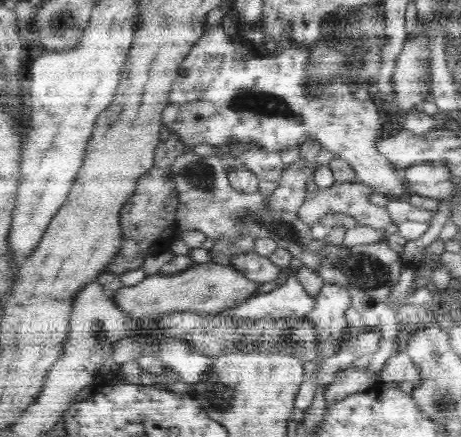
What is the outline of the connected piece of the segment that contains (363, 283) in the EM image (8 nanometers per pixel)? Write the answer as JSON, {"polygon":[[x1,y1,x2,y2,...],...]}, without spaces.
{"polygon":[[193,152,185,153,185,155,177,157,175,163,167,168,171,169,171,178,173,178,179,193,180,204,177,206,177,214,175,216,175,227,181,231,179,235,182,235,185,230,199,230,213,240,221,239,221,237,239,239,239,237,243,238,245,235,255,238,274,239,279,248,287,250,293,258,301,261,303,267,317,270,319,276,323,278,324,284,339,284,343,288,347,288,347,293,349,293,351,298,351,306,359,312,364,324,368,327,377,327,382,333,378,350,371,355,371,360,365,370,366,374,372,373,377,377,377,373,380,372,390,358,395,344,395,337,398,335,397,310,401,305,389,304,387,297,395,289,395,285,399,283,401,271,405,268,405,263,403,263,401,257,393,249,389,248,386,241,375,242,371,245,355,245,351,248,341,247,341,245,324,245,321,240,315,240,311,237,309,225,301,221,297,213,287,210,269,210,267,208,267,200,265,200,266,198,263,195,258,192,241,193,231,187,227,175,228,168,219,157,211,157,211,155,209,157,201,157,201,155,196,155]]}

